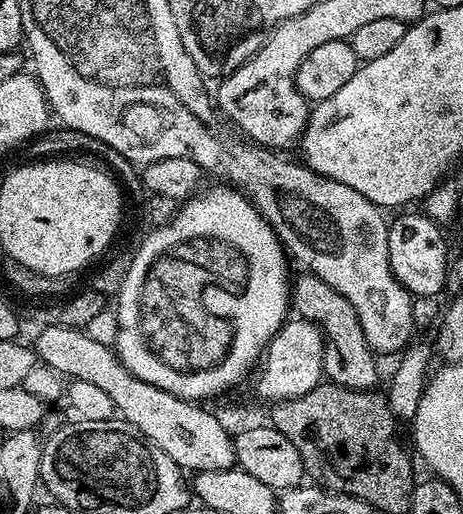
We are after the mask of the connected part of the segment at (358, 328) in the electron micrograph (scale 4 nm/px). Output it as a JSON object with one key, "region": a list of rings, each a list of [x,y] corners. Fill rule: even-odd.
{"region":[[[310,272],[301,273],[301,278],[294,282],[290,294],[290,306],[299,317],[324,331],[324,378],[331,385],[345,386],[351,390],[377,389],[376,381],[380,374],[376,371],[377,355],[366,344],[366,336],[362,334],[362,324],[358,322],[358,312],[354,312],[354,304],[342,296],[326,280],[318,280]]]}

